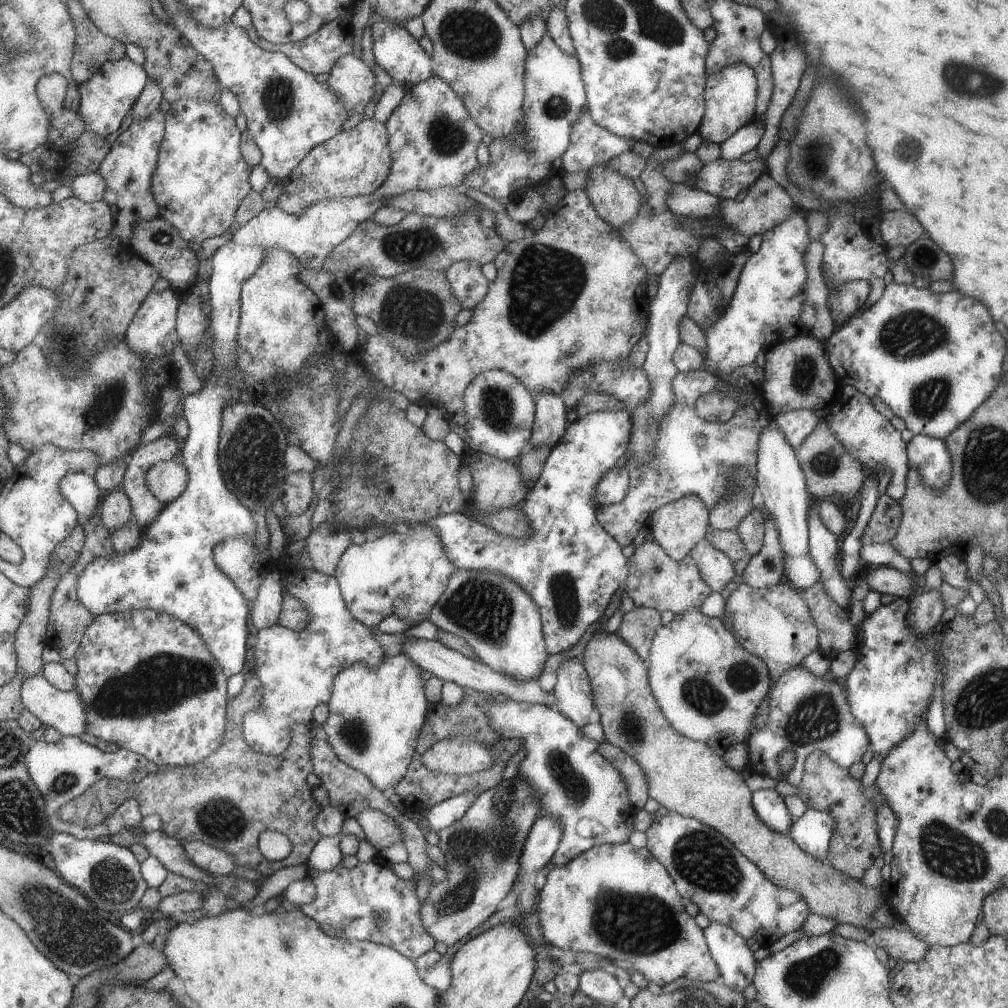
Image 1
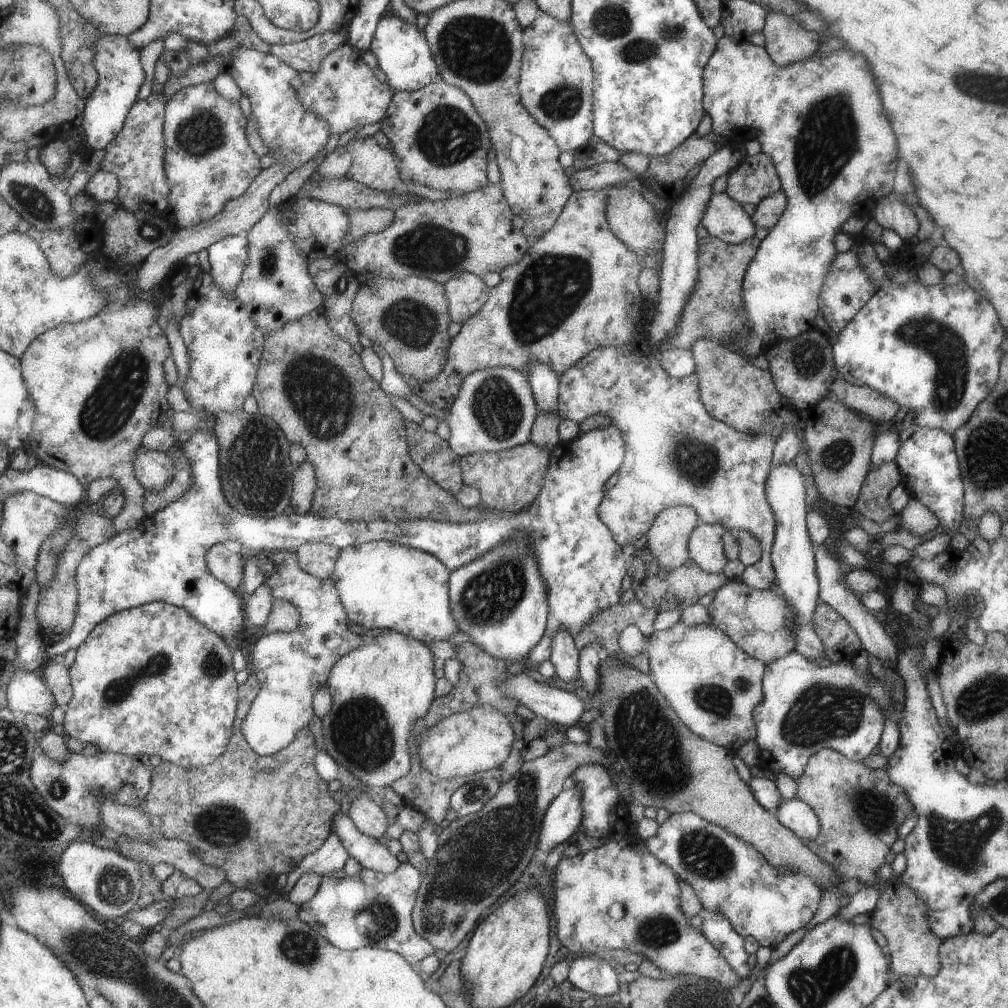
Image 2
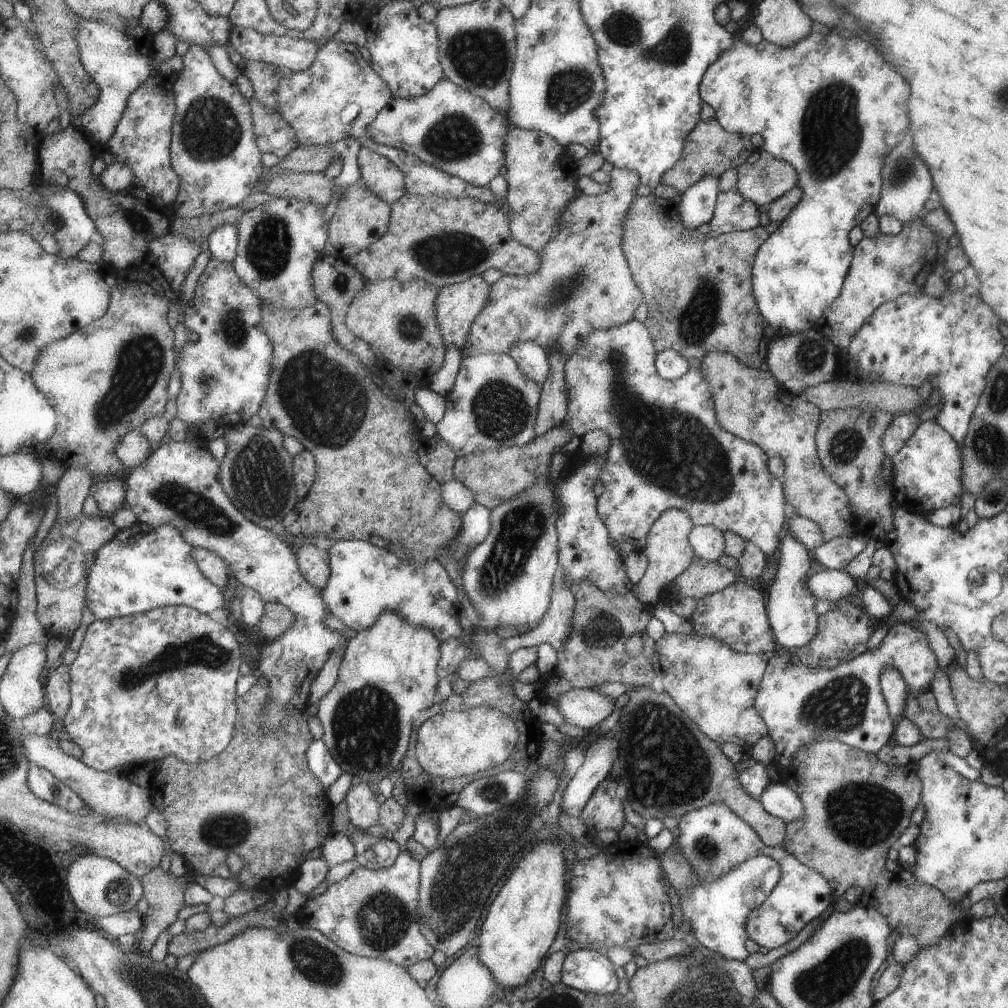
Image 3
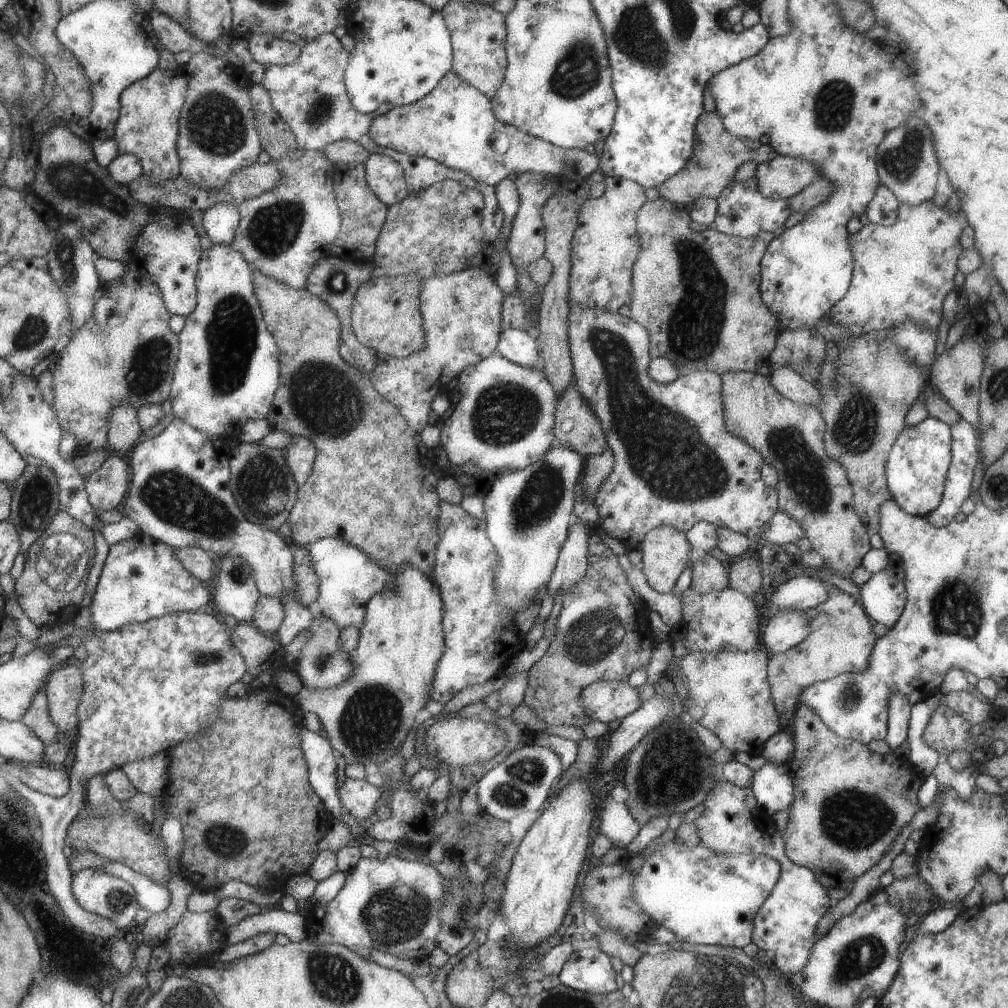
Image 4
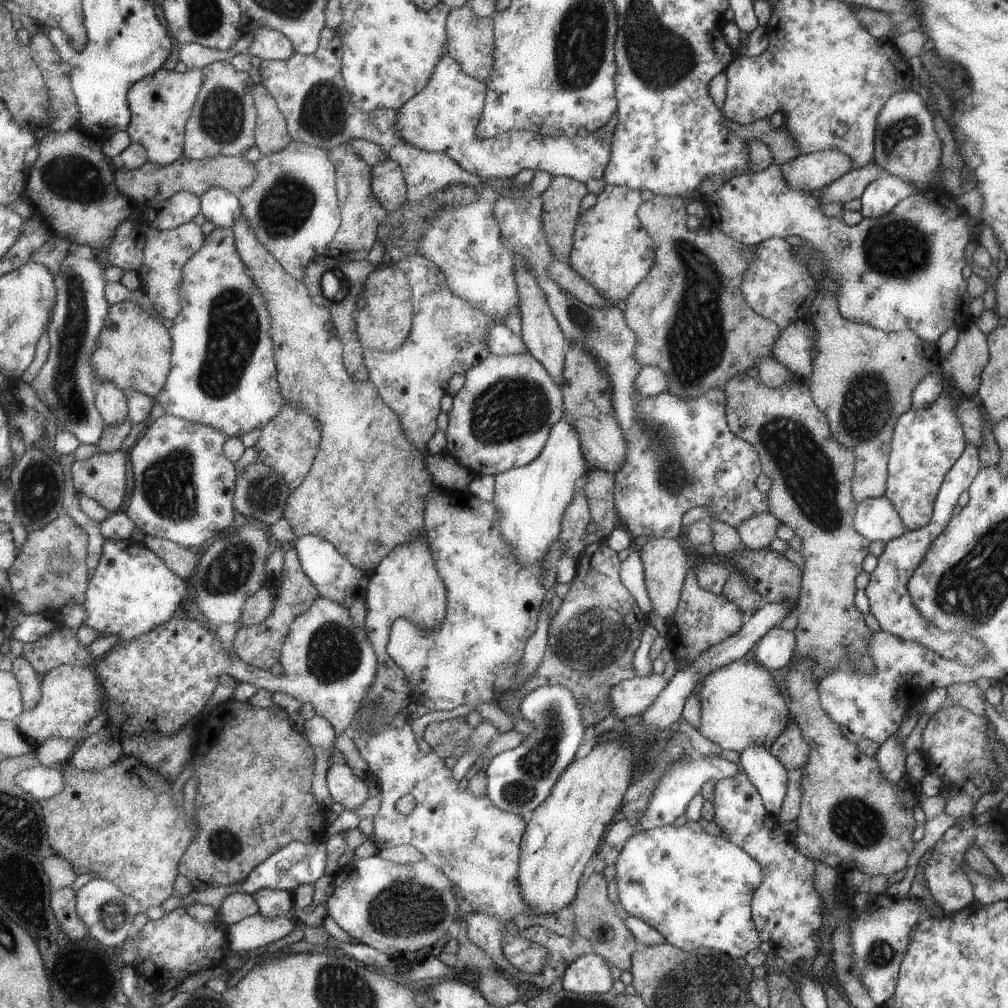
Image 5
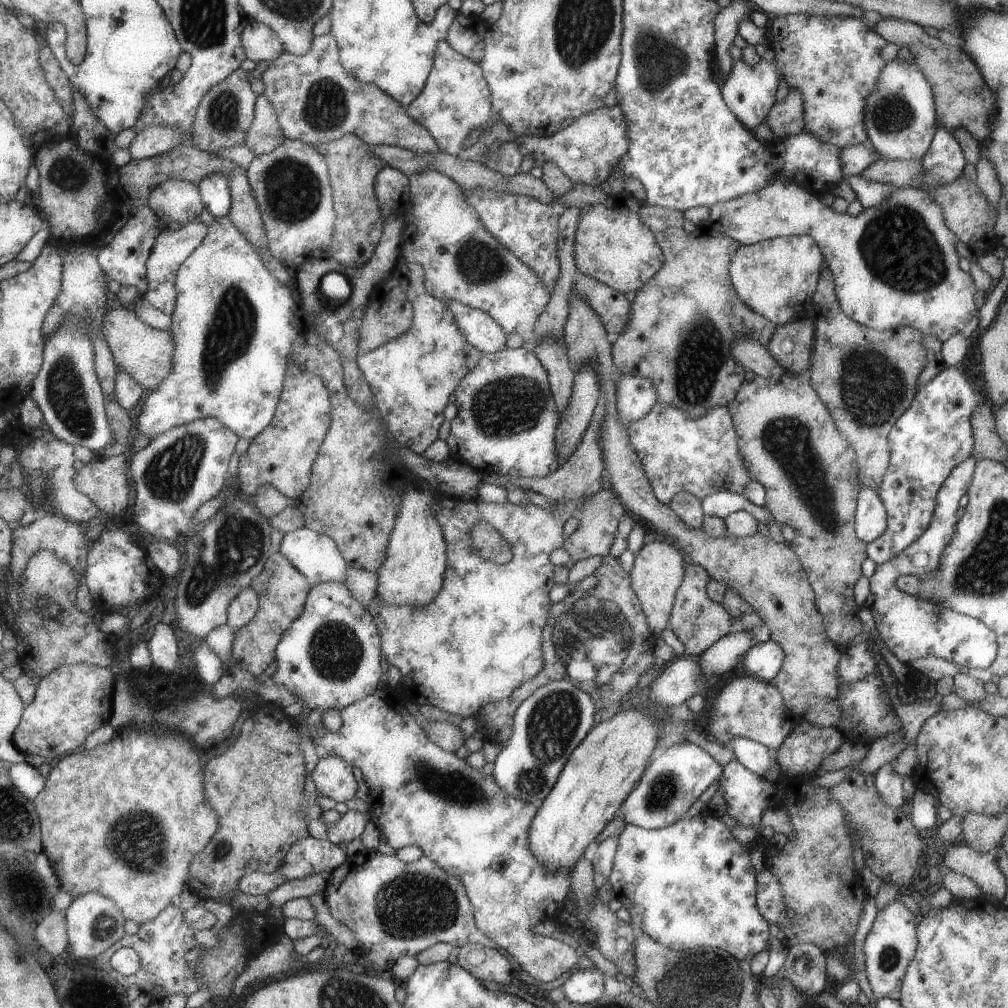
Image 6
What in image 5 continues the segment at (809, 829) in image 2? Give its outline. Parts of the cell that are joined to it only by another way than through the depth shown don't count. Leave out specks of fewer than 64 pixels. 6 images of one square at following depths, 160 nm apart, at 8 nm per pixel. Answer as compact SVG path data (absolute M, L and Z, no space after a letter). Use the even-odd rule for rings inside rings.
M750 745L739 752L739 769L762 797L771 816L777 817L787 789L787 771L782 762L761 746Z

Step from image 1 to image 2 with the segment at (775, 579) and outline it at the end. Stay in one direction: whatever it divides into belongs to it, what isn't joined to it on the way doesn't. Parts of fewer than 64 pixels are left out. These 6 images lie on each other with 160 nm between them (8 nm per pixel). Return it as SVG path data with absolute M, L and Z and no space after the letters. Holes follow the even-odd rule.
M640 333L635 334L627 344L623 346L599 346L594 351L589 352L583 359L580 359L578 363L571 366L566 372L558 376L558 404L557 415L560 420L568 419L575 424L581 423L587 416L605 416L611 425L617 428L617 432L622 436L623 444L625 447L624 458L620 468L617 470L617 482L612 488L606 491L603 496L602 503L598 505L598 518L602 521L602 524L607 526L607 529L614 536L614 540L618 542L618 545L635 543L641 539L642 536L646 536L646 533L650 531L651 524L658 517L659 512L662 512L670 507L675 506L689 506L693 508L698 514L698 522L701 524L719 524L723 526L726 531L731 532L749 532L755 540L759 542L759 548L761 548L761 555L759 561L751 566L747 566L744 572L739 577L742 584L749 586L750 588L759 588L755 590L765 590L763 588L769 588L775 574L773 574L773 568L771 568L770 551L774 540L775 532L775 518L771 511L771 506L767 502L767 494L765 494L765 480L767 480L767 474L771 470L770 461L773 459L774 440L765 434L765 432L757 432L757 434L750 434L750 432L737 432L737 430L730 428L729 425L722 424L721 421L715 420L712 414L707 412L706 406L702 404L701 397L699 396L699 384L698 377L694 373L689 374L683 378L674 378L669 376L658 363L657 355L650 349L650 345L647 343L646 337Z

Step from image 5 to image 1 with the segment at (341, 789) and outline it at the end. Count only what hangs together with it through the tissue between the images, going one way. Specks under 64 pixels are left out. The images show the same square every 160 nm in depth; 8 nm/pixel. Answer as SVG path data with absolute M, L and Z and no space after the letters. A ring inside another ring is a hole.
M363 809L353 818L358 822L365 839L379 852L402 842L402 830L389 816L373 809Z

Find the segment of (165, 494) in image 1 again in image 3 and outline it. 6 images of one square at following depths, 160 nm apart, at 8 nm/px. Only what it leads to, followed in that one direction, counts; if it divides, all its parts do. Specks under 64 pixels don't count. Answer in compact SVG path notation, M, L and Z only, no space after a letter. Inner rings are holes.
M139 428L126 434L119 443L117 452L123 464L129 470L133 470L150 459L155 447Z

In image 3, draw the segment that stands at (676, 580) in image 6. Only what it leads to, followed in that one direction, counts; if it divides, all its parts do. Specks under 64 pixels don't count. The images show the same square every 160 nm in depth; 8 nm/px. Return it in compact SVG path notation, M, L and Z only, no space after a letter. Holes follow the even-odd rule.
M670 508L663 511L647 531L646 545L643 548L648 560L647 568L639 582L632 585L632 593L648 607L655 604L660 597L664 597L663 592L667 584L685 571L694 559L694 551L689 543L689 534L693 526L686 512Z

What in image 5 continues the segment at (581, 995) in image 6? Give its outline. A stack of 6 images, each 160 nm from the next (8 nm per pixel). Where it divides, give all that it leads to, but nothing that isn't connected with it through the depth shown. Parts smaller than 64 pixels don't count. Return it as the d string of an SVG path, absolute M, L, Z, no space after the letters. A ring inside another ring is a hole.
M583 953L571 962L561 977L562 989L575 994L602 994L612 989L610 968L601 956Z

